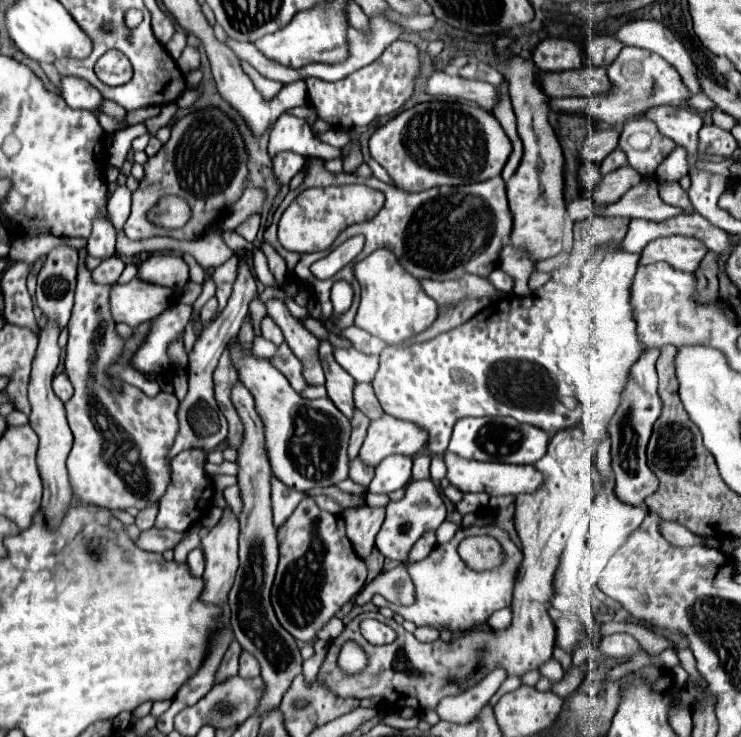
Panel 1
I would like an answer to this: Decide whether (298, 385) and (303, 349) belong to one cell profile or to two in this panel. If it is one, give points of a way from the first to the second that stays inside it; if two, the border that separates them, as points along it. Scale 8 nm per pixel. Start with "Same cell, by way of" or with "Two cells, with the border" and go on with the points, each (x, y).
Two cells, with the border (285, 343), (288, 344), (290, 350), (294, 353), (294, 356), (296, 356), (296, 358), (298, 358), (298, 360), (302, 363), (303, 375), (309, 385)

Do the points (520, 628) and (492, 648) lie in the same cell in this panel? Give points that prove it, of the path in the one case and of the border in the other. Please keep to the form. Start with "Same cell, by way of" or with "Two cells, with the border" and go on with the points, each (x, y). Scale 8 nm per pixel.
Same cell, by way of (508, 641)

